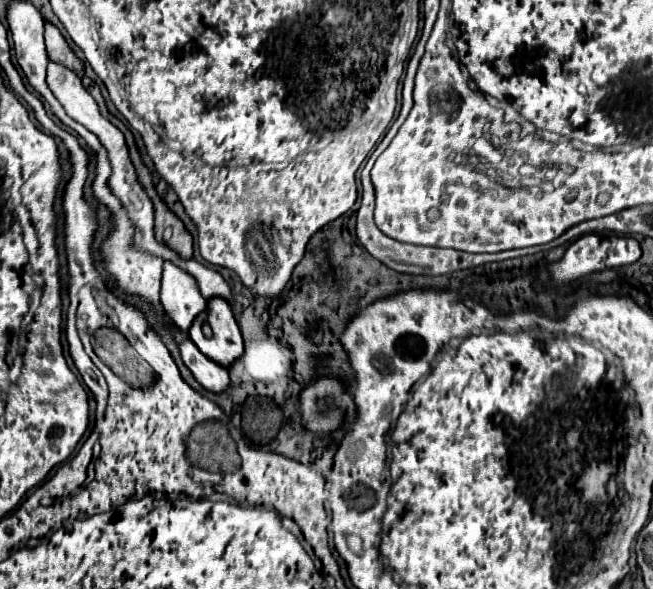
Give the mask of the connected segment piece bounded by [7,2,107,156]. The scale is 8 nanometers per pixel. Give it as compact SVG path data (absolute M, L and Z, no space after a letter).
M11 2L11 4L9 4L9 10L7 10L7 20L9 20L11 38L13 38L13 44L15 44L15 56L17 56L17 62L19 62L19 66L21 66L21 70L25 72L25 76L27 76L29 84L33 86L33 90L39 92L39 94L47 100L47 104L51 106L51 112L53 112L53 114L55 114L67 128L75 130L75 132L85 140L85 144L95 152L95 156L105 156L107 150L101 146L101 142L99 142L97 136L91 134L87 128L83 128L81 124L77 124L73 118L69 118L69 116L65 114L63 106L57 102L57 98L51 94L51 90L49 90L49 86L47 86L47 82L45 82L45 70L47 70L47 62L49 62L49 58L47 58L45 42L43 42L43 26L45 26L45 22L43 22L39 10L37 10L33 4L29 4L29 2Z

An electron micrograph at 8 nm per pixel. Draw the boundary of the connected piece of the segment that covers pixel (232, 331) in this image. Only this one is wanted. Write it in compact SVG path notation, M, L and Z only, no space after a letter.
M223 298L209 300L203 320L211 326L213 338L205 338L203 332L191 330L189 338L209 360L221 364L223 368L229 368L229 364L233 364L233 360L243 354L243 338L231 306L225 304Z

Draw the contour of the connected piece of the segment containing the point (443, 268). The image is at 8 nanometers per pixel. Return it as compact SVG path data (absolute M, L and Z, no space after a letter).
M371 162L363 168L361 172L361 186L363 186L363 200L361 200L361 208L357 212L357 240L363 244L363 248L377 258L379 262L383 262L385 266L389 266L395 272L405 272L405 274L449 274L455 270L463 270L463 268L475 268L487 262L497 262L497 260L507 260L517 256L523 256L525 252L521 250L509 250L509 252L499 252L499 254L469 254L469 252L457 252L451 248L429 248L429 246L415 246L415 244L405 244L405 242L397 242L389 236L385 236L373 222L373 208L375 208L375 190L369 178L369 170L371 170Z

